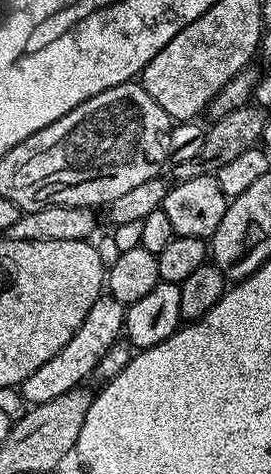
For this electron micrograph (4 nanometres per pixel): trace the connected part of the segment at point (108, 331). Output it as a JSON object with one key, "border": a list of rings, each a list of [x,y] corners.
{"border":[[[110,294],[100,296],[97,302],[93,302],[93,310],[85,314],[85,322],[81,322],[77,334],[73,334],[73,338],[69,338],[69,342],[65,342],[65,346],[61,346],[61,350],[57,350],[57,354],[53,354],[53,358],[49,358],[45,366],[41,366],[41,370],[33,370],[33,374],[23,380],[21,391],[28,400],[26,403],[34,406],[53,402],[53,398],[61,398],[61,394],[80,387],[86,381],[83,379],[92,375],[105,352],[124,332],[125,305],[114,300]]]}

